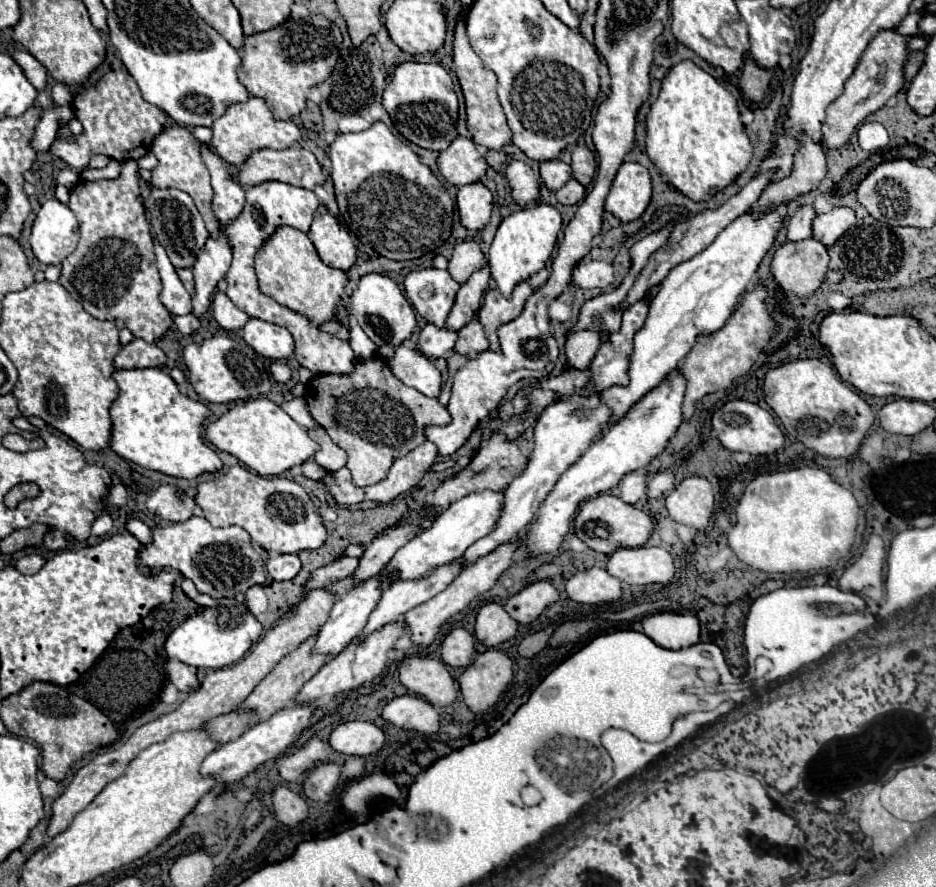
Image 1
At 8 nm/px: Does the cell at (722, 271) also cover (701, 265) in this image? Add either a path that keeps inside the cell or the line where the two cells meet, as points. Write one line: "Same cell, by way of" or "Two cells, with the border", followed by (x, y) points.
Same cell, by way of (729, 264), (717, 255)

